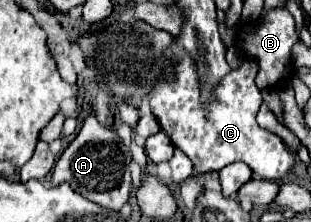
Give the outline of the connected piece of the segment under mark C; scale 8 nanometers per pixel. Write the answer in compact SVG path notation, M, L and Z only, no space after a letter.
M173 43L167 49L167 57L177 63L175 79L161 81L151 93L149 101L161 129L169 135L173 145L193 161L195 169L207 173L219 171L229 163L243 161L251 167L253 173L263 179L273 179L277 183L279 179L285 179L295 167L295 153L291 153L275 133L261 129L255 121L255 113L263 103L261 91L255 85L255 77L259 71L257 63L253 59L245 59L239 69L233 69L221 81L221 85L217 87L217 99L211 101L211 105L203 105L199 99L193 59L183 47L179 47L179 43Z

